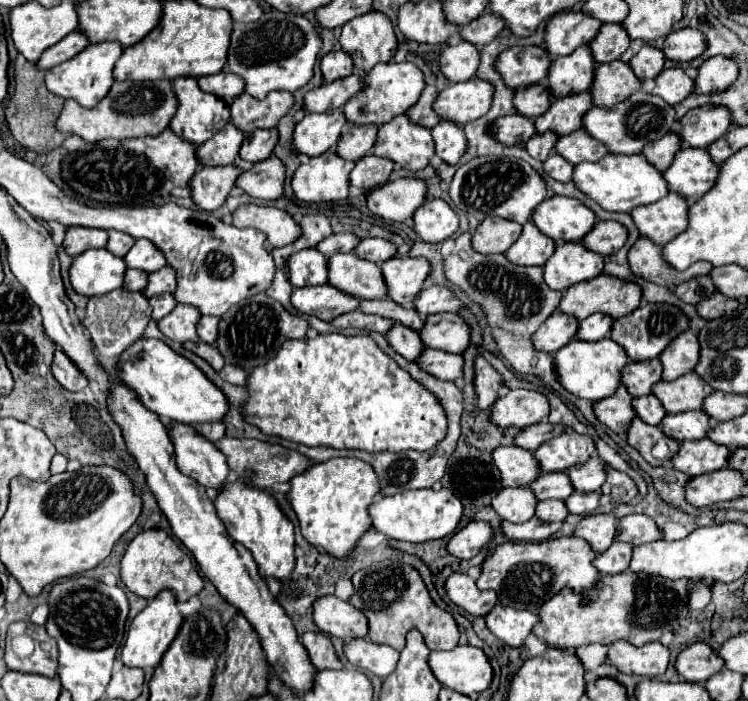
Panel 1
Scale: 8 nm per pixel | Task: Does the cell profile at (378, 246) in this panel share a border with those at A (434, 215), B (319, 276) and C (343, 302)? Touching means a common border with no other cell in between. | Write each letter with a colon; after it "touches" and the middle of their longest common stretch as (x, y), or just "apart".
A: apart
B: apart
C: apart

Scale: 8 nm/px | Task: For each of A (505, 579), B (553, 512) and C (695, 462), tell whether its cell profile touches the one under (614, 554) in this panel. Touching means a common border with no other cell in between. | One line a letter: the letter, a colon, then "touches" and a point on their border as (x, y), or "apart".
A: touches (593, 564)
B: apart
C: apart

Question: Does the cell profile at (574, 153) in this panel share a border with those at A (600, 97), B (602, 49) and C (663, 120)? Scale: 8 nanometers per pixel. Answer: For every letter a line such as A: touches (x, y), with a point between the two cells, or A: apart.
A: apart
B: apart
C: touches (595, 139)

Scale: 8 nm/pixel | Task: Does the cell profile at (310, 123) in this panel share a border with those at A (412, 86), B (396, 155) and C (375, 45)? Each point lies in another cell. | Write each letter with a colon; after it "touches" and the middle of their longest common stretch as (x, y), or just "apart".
A: touches (344, 115)
B: apart
C: apart

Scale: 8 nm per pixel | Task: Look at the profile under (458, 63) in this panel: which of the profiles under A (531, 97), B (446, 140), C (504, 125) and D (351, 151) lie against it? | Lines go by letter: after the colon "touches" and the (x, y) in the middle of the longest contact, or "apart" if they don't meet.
A: apart
B: apart
C: apart
D: apart

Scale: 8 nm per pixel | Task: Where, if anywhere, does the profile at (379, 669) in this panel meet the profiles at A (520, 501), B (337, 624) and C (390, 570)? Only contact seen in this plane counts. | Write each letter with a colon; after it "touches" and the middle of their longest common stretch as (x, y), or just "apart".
A: apart
B: touches (355, 637)
C: touches (383, 643)

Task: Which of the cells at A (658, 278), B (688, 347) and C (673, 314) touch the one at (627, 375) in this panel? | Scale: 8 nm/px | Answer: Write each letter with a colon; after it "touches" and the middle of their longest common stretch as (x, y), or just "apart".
A: apart
B: touches (661, 367)
C: touches (643, 359)

